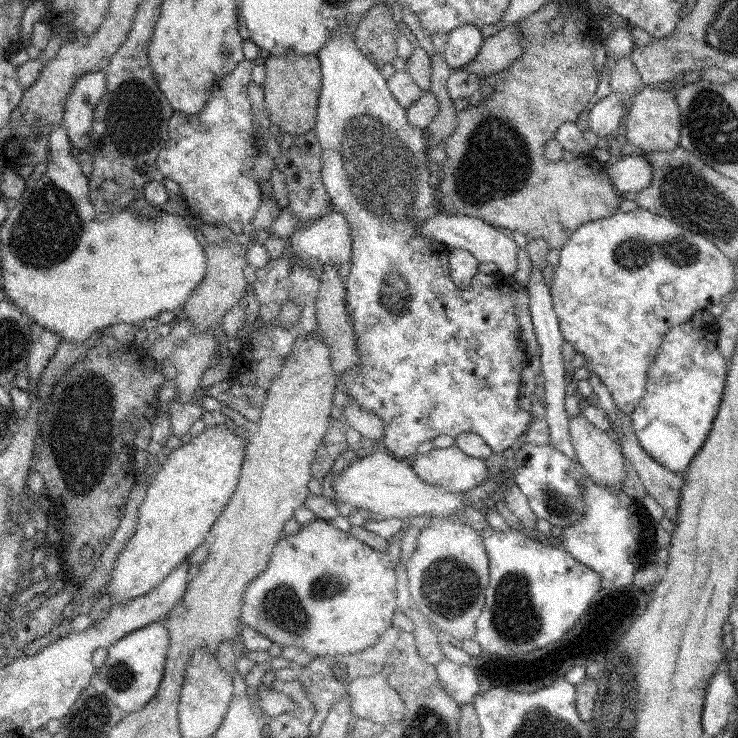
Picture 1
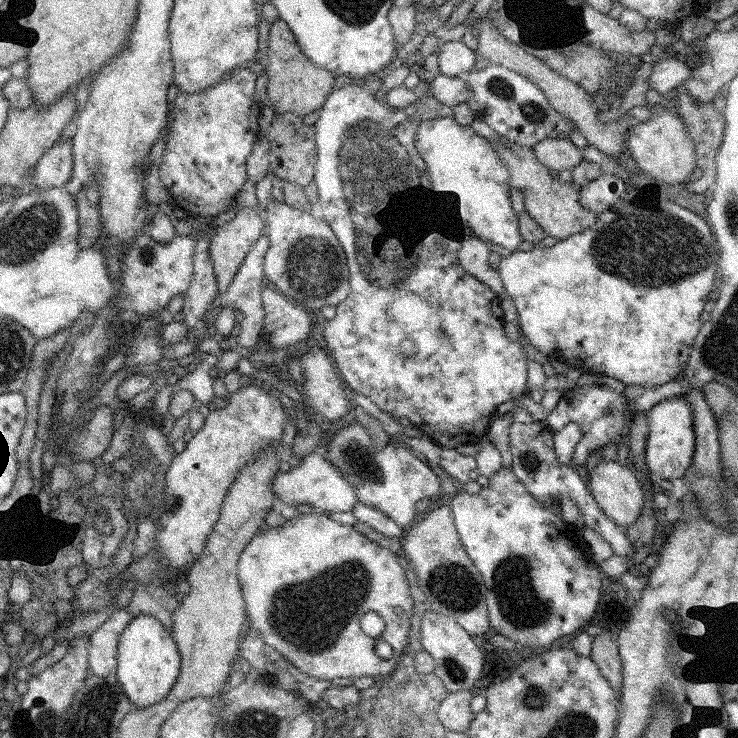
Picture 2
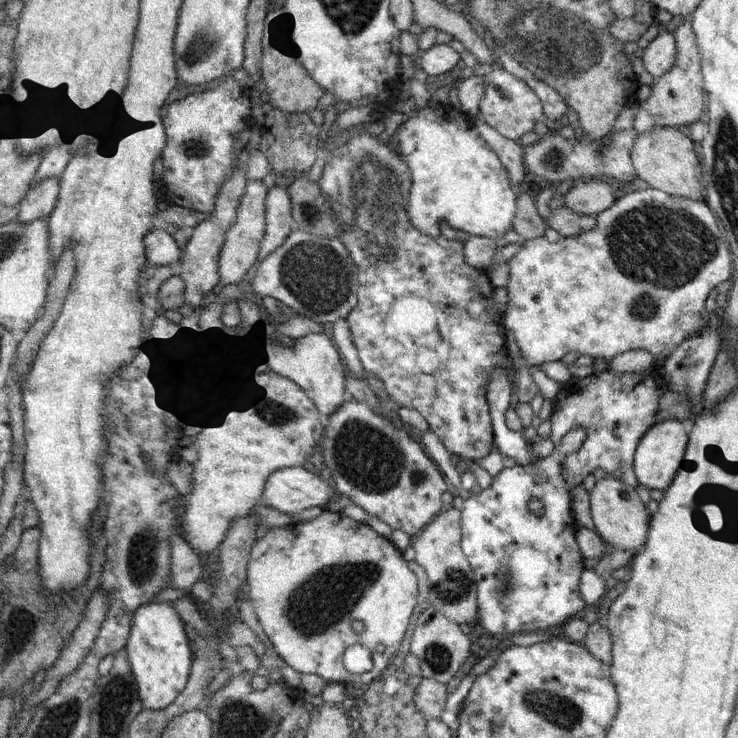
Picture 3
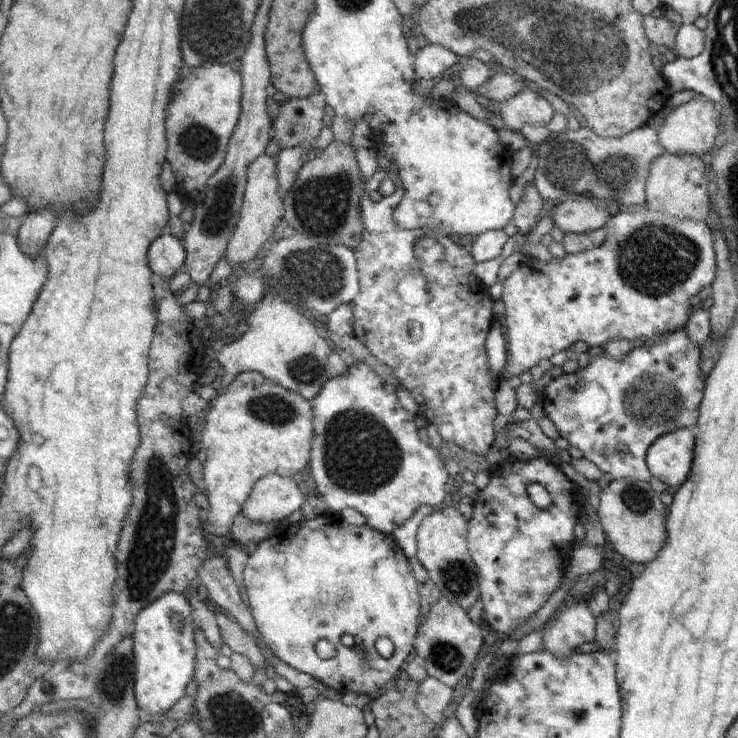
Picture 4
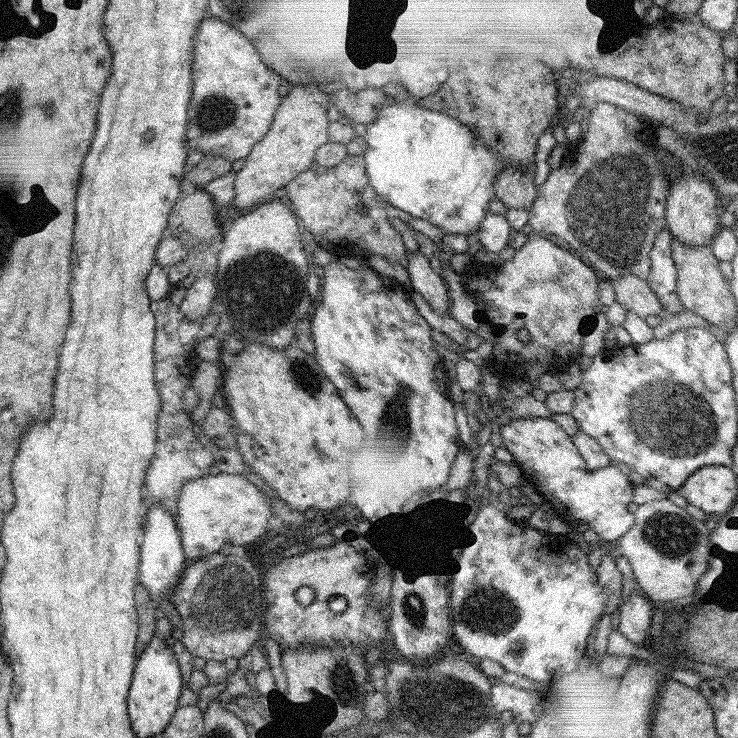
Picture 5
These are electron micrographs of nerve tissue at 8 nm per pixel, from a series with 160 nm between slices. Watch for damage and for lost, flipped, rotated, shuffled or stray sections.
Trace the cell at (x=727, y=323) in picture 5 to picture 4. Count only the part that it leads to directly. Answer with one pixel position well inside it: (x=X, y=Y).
(x=678, y=185)

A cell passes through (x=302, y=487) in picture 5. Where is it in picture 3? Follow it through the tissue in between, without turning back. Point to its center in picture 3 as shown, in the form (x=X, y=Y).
(x=271, y=427)

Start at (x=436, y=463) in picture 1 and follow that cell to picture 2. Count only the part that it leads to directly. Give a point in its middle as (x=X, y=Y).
(x=388, y=477)

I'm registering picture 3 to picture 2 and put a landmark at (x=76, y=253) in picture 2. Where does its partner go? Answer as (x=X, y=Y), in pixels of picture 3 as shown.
(x=66, y=254)

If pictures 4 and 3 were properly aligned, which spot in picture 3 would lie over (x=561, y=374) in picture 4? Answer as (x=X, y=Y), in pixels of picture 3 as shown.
(x=564, y=377)

